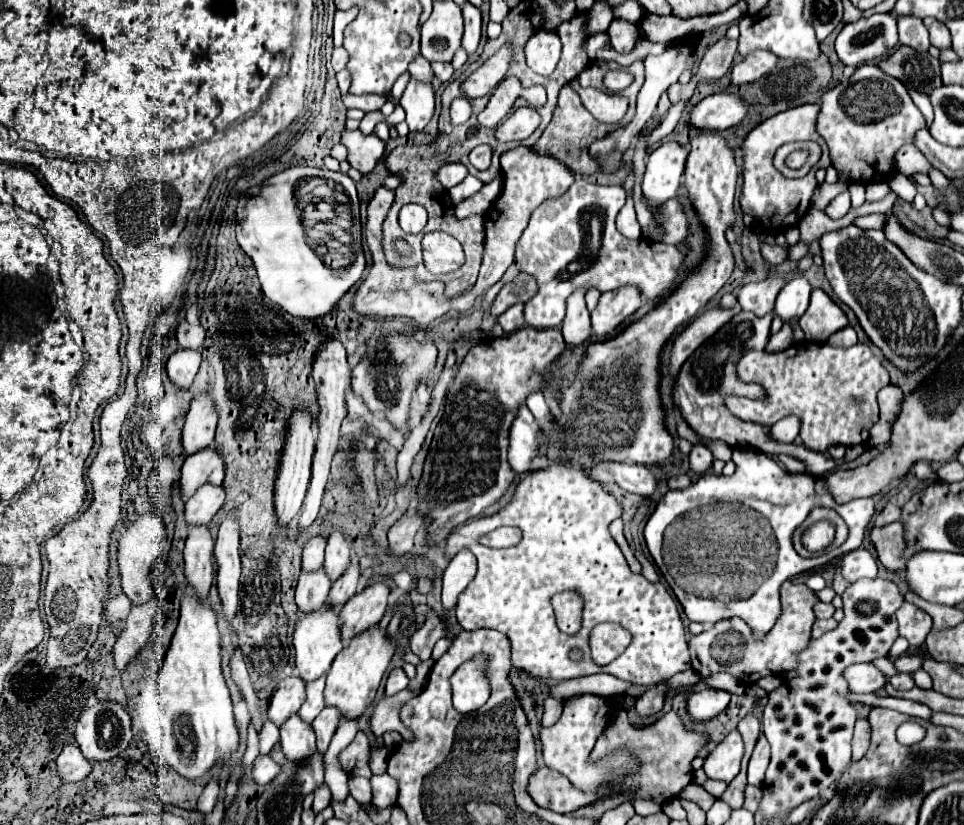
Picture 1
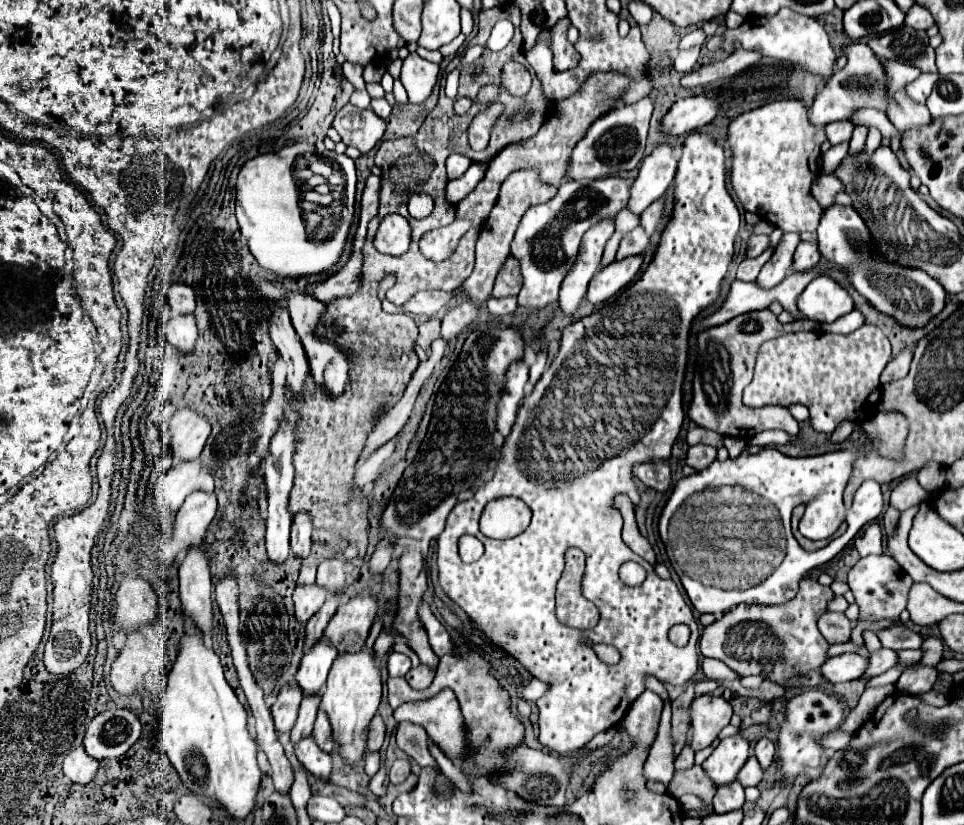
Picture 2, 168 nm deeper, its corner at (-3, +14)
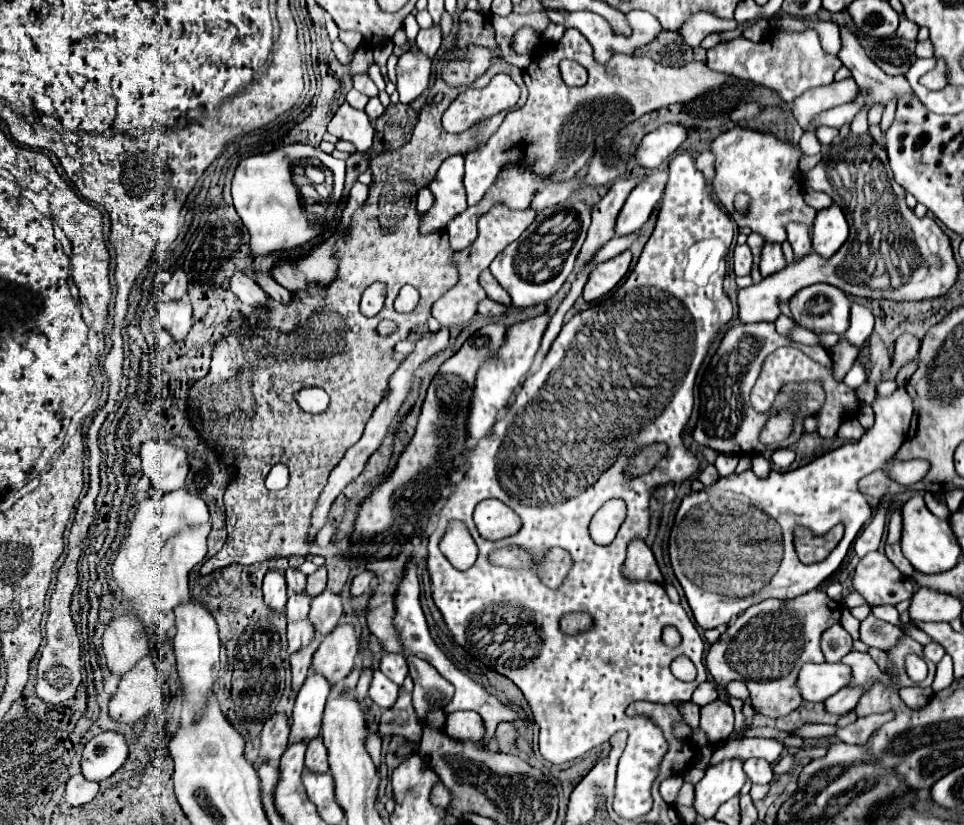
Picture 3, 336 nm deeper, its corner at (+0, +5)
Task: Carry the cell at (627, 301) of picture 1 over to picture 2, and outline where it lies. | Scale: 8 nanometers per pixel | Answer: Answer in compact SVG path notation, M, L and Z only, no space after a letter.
M627 256L623 260L611 262L591 278L587 288L587 300L591 304L601 304L607 298L615 296L623 286L633 282L641 264L643 256Z

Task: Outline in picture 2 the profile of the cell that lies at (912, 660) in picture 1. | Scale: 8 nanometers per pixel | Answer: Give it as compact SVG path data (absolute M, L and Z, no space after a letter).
M879 648L879 650L871 652L867 672L865 672L865 676L861 676L861 680L869 680L873 676L879 676L879 674L887 672L889 668L895 666L895 662L897 662L897 654L889 648Z

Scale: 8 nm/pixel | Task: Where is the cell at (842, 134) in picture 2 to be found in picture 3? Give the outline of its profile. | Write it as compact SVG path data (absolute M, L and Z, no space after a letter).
M820 127L820 129L816 129L816 137L826 147L826 145L830 145L838 137L838 131L832 129L832 127Z

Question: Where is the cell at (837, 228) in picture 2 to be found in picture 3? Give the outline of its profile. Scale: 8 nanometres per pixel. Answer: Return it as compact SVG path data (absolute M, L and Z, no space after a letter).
M838 205L818 211L814 227L812 227L812 249L830 259L848 239L850 229L846 217Z

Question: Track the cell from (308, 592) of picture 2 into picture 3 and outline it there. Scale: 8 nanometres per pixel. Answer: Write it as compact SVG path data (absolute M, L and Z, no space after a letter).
M298 619L288 623L288 653L294 653L296 649L302 649L308 645L314 637L314 625L310 619Z

